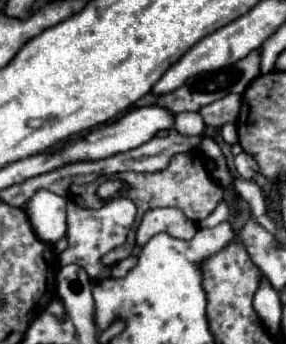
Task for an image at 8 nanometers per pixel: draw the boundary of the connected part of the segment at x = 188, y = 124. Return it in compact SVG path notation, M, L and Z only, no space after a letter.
M179 113L175 115L175 129L181 135L201 135L205 131L205 123L197 113Z

